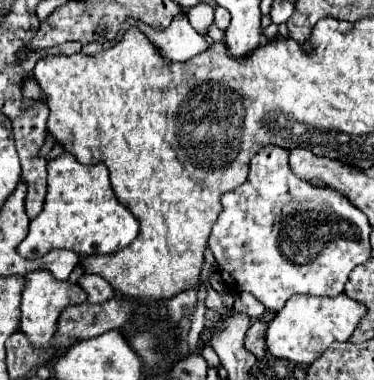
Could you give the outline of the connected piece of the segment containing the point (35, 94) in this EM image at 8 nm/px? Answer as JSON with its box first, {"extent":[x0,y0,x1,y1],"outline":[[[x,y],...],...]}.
{"extent":[24,80,44,104],"outline":[[[26,80],[26,82],[24,82],[24,98],[26,98],[26,104],[32,104],[32,102],[44,98],[44,92],[42,92],[42,88],[38,86],[36,80]]]}

